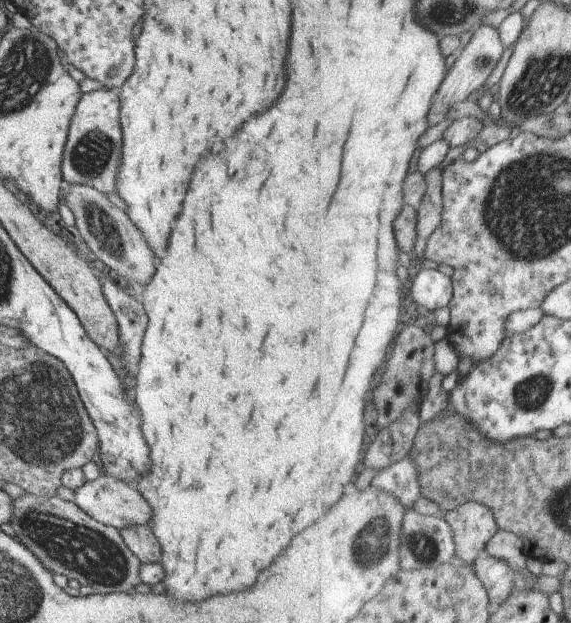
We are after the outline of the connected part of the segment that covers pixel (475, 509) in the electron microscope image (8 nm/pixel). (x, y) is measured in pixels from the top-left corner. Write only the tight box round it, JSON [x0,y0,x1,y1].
[444,502,500,565]

